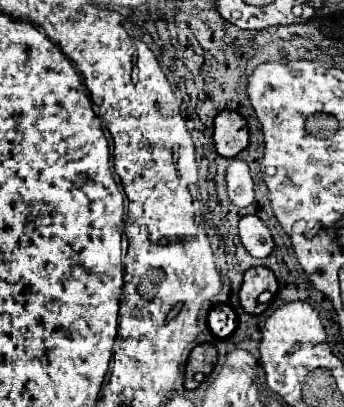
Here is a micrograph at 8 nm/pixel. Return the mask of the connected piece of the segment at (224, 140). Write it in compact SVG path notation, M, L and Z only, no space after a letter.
M223 110L215 118L213 140L217 152L225 158L235 158L249 146L249 128L245 118L235 110Z

